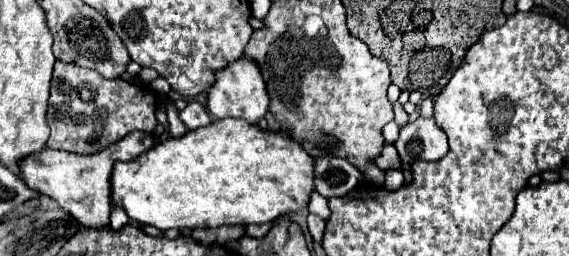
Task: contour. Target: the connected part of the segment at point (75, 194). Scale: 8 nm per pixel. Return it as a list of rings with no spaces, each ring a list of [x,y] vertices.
[[[131,132],[119,142],[111,144],[107,150],[91,156],[79,156],[79,154],[67,154],[61,150],[43,148],[41,152],[25,156],[17,162],[19,178],[31,190],[57,200],[59,206],[67,210],[85,228],[101,230],[109,226],[109,214],[111,214],[111,202],[107,202],[107,178],[111,176],[111,166],[117,160],[137,158],[139,154],[143,154],[143,150],[149,150],[155,144],[157,144],[157,138],[153,134]]]

